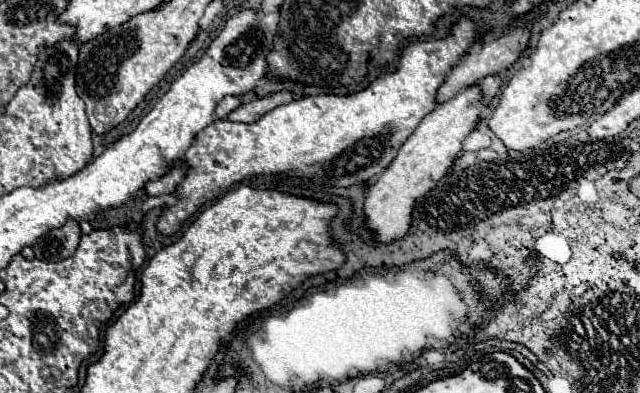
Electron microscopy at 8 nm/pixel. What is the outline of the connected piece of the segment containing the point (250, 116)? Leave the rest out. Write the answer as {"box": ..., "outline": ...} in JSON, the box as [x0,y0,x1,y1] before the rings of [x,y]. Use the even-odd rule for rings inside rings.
{"box":[226,93,294,123],"outline":[[[276,93],[276,95],[272,95],[272,97],[266,97],[266,99],[258,99],[258,101],[250,101],[250,103],[240,105],[240,107],[234,109],[226,119],[228,119],[228,121],[254,123],[254,121],[258,121],[264,113],[272,111],[272,109],[278,107],[278,105],[290,103],[292,99],[294,99],[292,93]]]}

